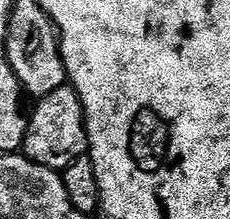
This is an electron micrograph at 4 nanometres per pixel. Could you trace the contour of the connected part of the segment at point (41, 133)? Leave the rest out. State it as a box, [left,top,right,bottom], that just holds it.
[21,85,88,173]

